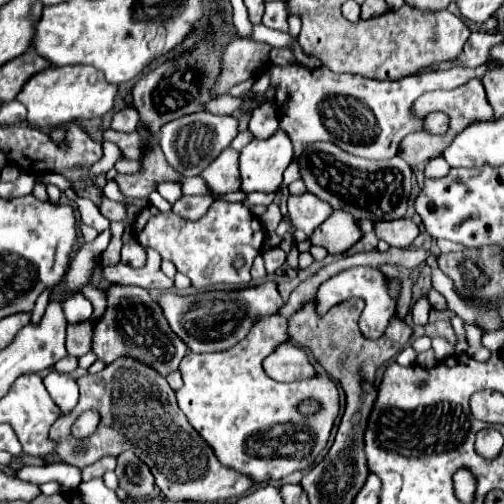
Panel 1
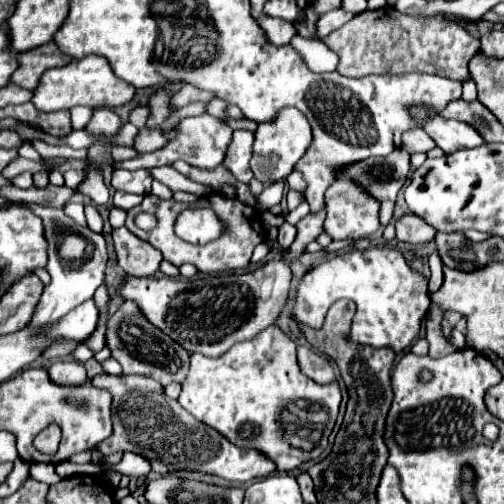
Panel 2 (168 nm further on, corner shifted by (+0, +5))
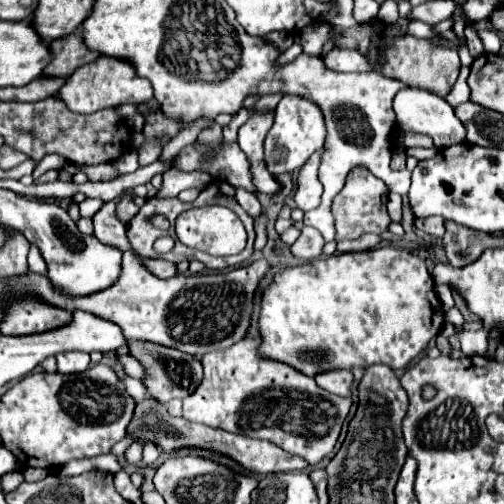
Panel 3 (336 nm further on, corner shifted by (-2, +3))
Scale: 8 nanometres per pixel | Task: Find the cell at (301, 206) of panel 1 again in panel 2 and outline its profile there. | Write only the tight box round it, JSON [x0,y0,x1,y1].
[118,210,324,358]

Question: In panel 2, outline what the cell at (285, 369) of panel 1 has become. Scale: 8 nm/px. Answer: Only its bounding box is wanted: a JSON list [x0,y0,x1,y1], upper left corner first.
[298,346,336,384]

